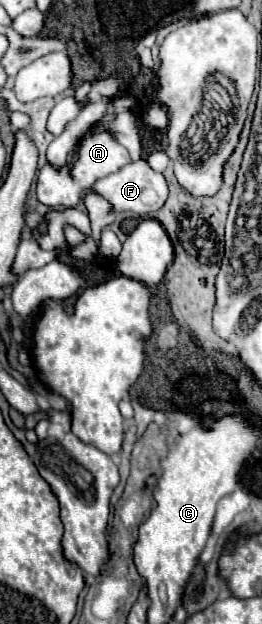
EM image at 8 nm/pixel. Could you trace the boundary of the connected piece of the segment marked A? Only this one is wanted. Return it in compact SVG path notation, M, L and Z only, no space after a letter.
M121 96L121 98L115 98L109 102L107 106L107 112L103 114L103 118L95 124L95 128L91 128L91 132L87 132L79 142L77 142L77 160L73 166L51 166L51 164L45 164L41 170L39 170L39 178L37 178L37 200L49 208L71 208L71 206L77 206L83 198L83 194L87 190L93 188L93 184L99 180L99 178L105 178L113 172L119 172L125 164L131 162L131 156L129 156L129 150L123 148L117 138L113 136L113 132L109 130L109 122L115 120L115 116L119 112L125 112L125 110L131 110L135 106L135 100L129 98L129 96Z

